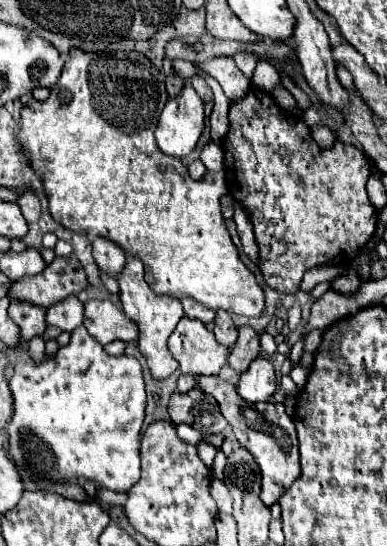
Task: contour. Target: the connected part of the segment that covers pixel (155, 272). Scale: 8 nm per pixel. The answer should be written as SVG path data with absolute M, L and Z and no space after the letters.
M73 48L49 98L45 102L29 100L25 110L21 110L19 140L31 164L43 176L49 210L59 224L71 230L93 230L119 244L127 256L141 256L145 280L157 294L191 296L211 310L257 318L265 308L263 288L239 260L219 208L219 198L227 194L225 174L207 172L205 180L197 182L189 176L181 158L165 156L157 148L153 132L167 100L165 76L145 54L95 54Z

